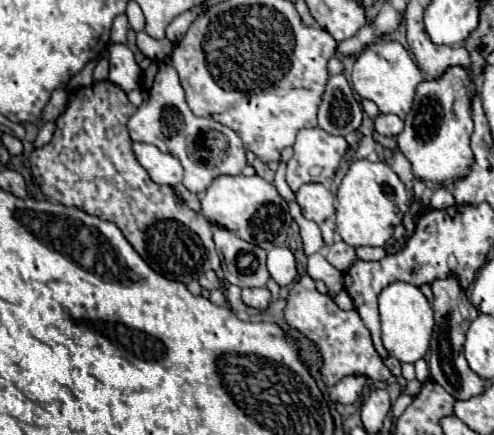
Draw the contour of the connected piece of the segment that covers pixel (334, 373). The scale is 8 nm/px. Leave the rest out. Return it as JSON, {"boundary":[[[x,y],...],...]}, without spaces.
{"boundary":[[[302,276],[292,284],[284,316],[286,316],[286,322],[290,328],[296,328],[302,334],[306,334],[322,350],[322,358],[324,358],[322,376],[328,386],[336,384],[338,380],[342,380],[344,376],[350,376],[350,374],[364,374],[372,382],[390,380],[392,374],[384,366],[378,352],[374,350],[370,330],[362,324],[358,312],[340,310],[332,298],[328,298],[326,294],[320,294],[314,288],[314,280],[310,276]]]}

